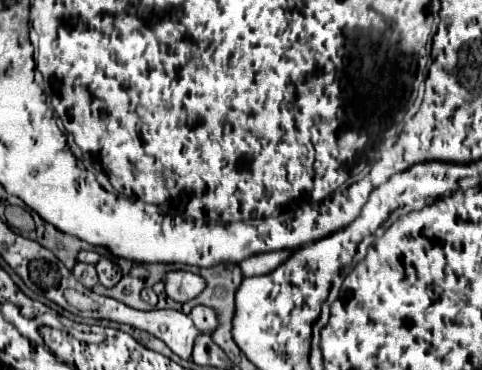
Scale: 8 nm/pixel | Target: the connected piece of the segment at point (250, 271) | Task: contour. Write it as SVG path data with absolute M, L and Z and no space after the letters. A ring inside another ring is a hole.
M262 252L258 256L248 256L238 266L244 276L258 276L258 274L272 272L278 264L286 262L290 258L290 254L294 254L294 252Z

